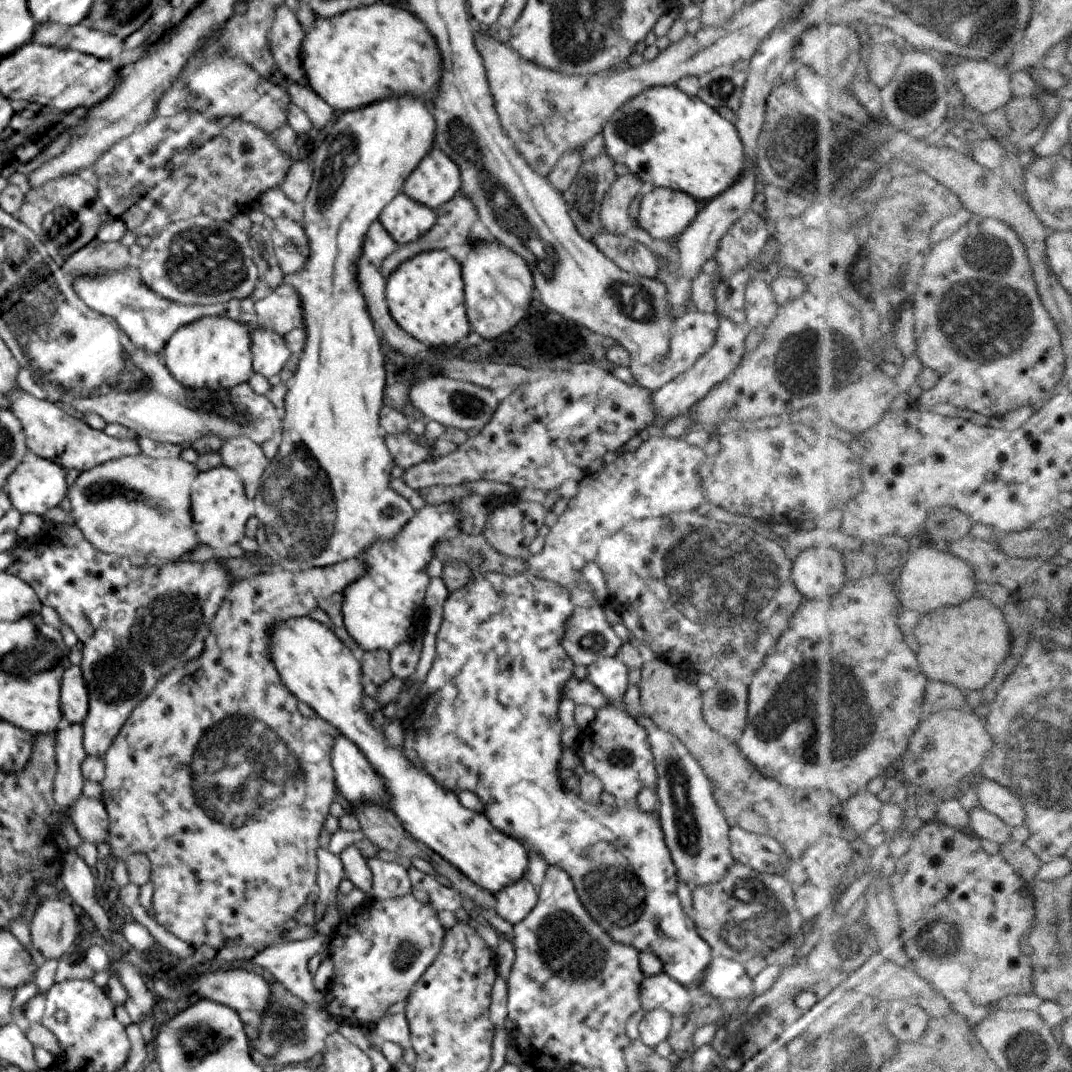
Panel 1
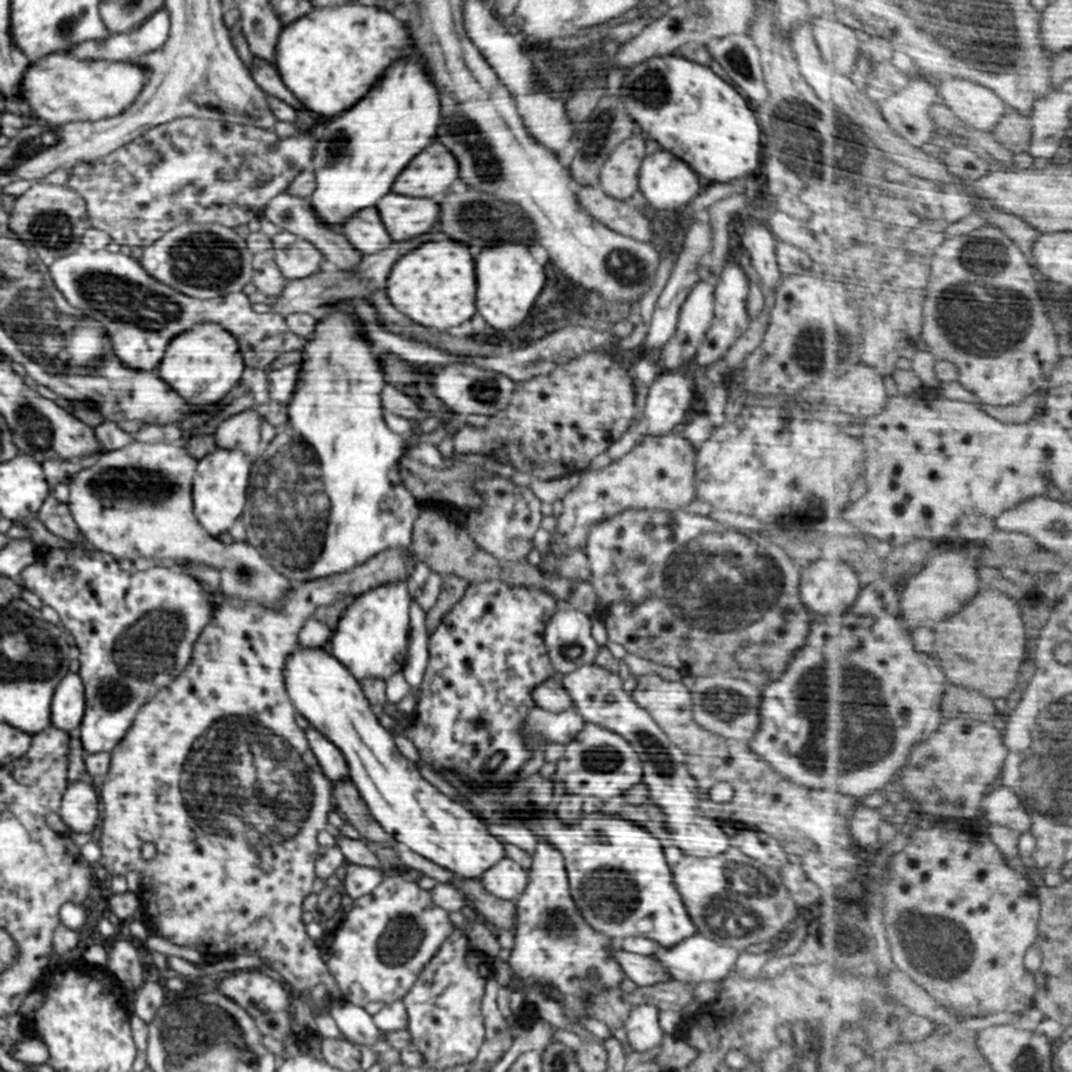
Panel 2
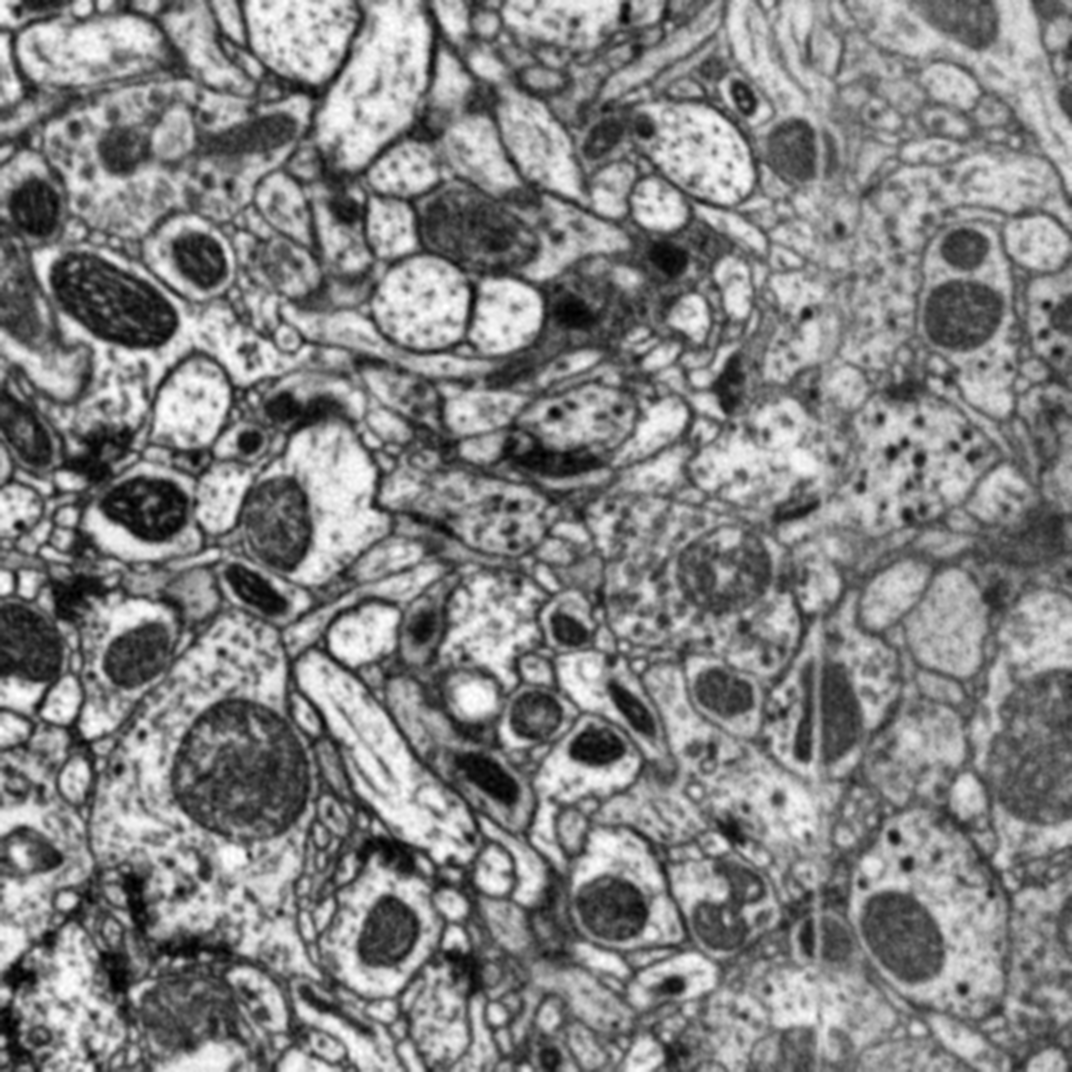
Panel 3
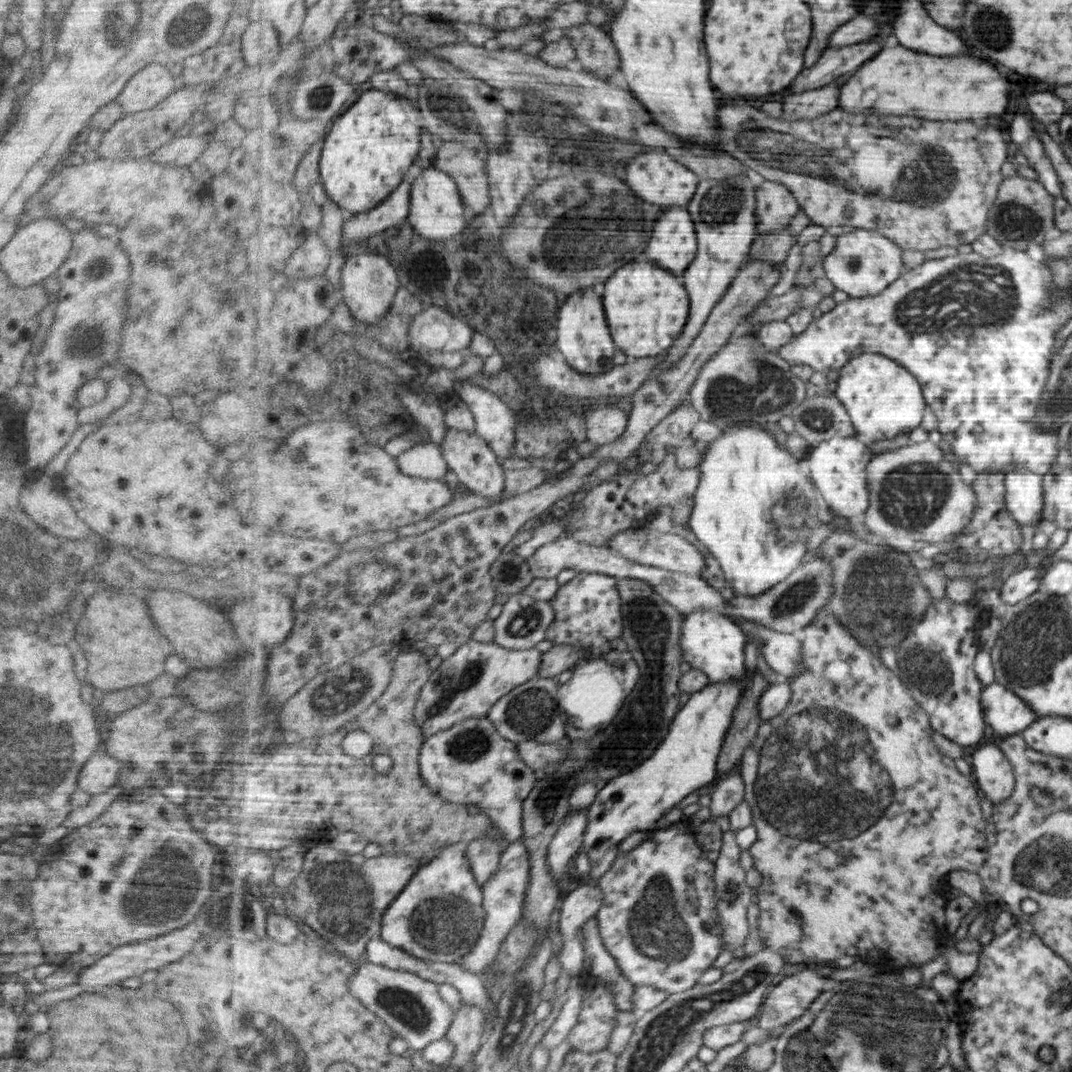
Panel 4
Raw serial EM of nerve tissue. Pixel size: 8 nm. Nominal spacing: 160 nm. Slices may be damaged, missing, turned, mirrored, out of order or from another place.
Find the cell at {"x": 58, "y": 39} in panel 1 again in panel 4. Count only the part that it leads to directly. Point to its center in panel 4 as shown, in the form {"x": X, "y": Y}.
{"x": 861, "y": 28}

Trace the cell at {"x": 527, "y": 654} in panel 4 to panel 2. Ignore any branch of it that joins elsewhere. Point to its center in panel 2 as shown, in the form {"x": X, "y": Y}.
{"x": 598, "y": 694}

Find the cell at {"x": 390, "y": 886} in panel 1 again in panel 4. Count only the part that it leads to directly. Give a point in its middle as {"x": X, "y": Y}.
{"x": 729, "y": 790}

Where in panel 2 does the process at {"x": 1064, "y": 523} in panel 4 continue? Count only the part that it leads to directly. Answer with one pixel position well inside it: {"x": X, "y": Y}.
{"x": 18, "y": 489}

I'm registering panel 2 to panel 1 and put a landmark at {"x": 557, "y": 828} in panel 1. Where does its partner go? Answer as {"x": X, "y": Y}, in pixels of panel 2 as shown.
{"x": 547, "y": 826}

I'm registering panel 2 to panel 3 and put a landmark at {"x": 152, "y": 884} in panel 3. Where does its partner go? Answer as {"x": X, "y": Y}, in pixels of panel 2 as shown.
{"x": 156, "y": 895}

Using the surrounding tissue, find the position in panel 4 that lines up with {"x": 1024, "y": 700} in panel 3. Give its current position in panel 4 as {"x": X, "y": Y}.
{"x": 44, "y": 708}

